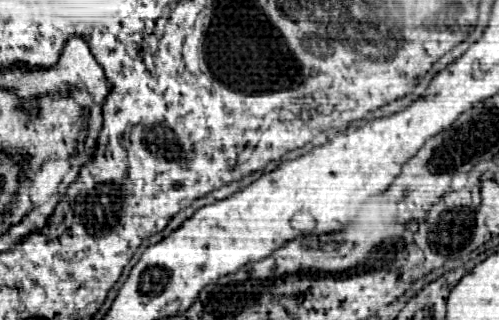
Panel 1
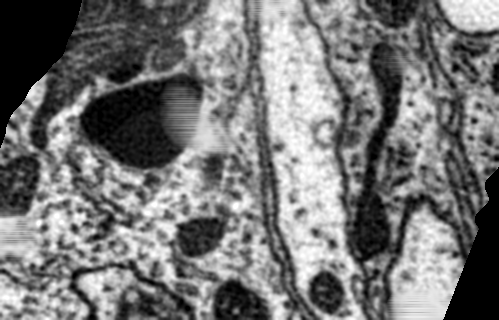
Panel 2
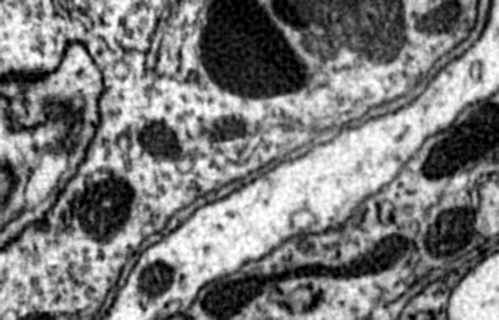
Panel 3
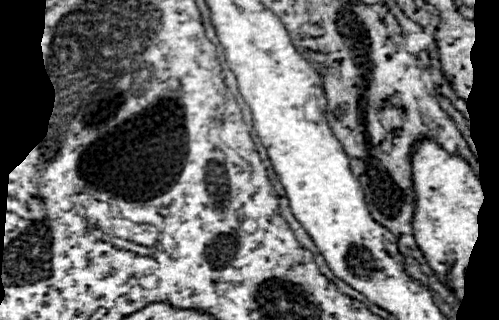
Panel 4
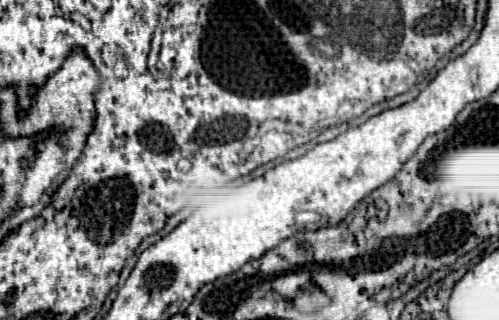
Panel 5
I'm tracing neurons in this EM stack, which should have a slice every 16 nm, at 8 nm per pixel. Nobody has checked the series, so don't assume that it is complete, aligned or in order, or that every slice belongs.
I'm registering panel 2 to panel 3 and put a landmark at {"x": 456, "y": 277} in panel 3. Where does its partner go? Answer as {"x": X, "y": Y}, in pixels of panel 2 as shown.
{"x": 434, "y": 10}

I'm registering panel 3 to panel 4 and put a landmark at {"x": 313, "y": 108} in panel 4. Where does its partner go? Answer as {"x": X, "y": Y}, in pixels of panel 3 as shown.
{"x": 306, "y": 219}

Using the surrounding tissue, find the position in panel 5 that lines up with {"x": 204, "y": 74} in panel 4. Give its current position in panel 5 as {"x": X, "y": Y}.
{"x": 332, "y": 108}

